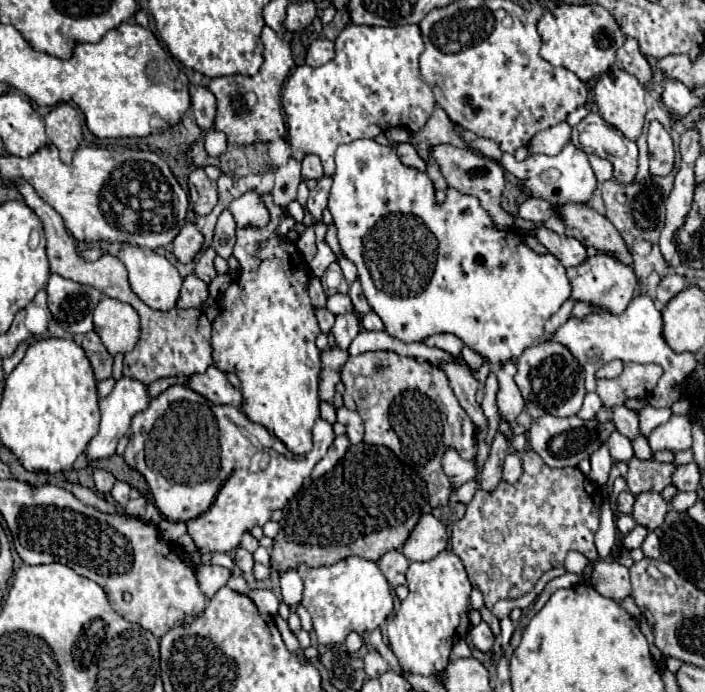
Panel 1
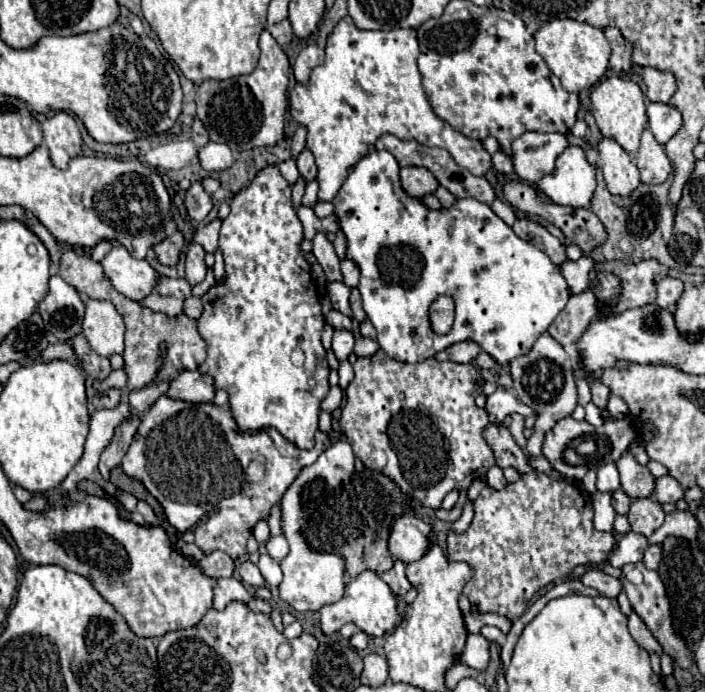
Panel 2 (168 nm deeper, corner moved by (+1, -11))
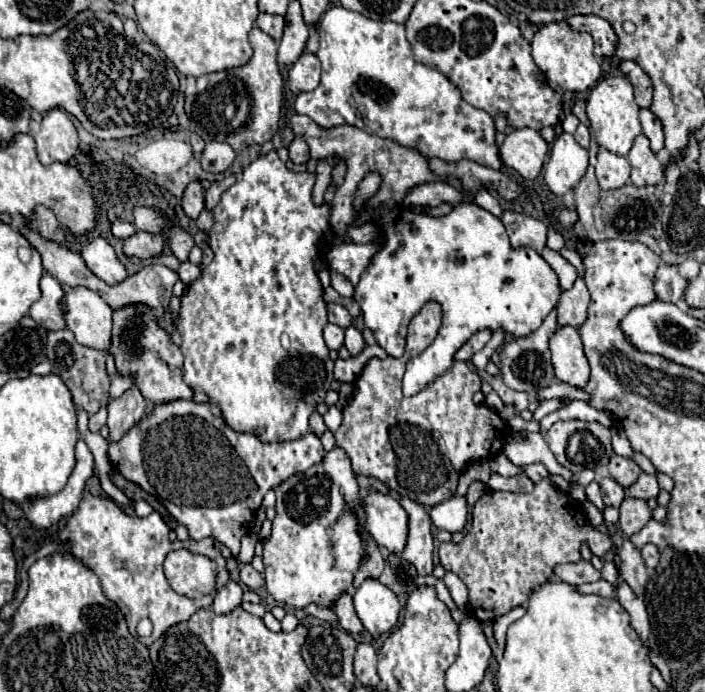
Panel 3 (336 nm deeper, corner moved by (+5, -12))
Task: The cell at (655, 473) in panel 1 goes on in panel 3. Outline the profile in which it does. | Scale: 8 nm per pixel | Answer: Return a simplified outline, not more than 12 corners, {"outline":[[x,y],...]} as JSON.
{"outline":[[623,456],[609,460],[609,474],[623,488],[635,484],[641,468]]}

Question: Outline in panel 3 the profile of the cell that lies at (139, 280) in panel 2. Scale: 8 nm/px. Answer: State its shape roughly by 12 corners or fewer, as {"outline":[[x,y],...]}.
{"outline":[[103,238],[81,250],[87,268],[107,284],[129,276]]}

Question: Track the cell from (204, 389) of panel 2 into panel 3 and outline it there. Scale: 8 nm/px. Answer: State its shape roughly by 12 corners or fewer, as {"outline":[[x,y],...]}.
{"outline":[[143,304],[113,312],[117,372],[155,404],[193,398],[183,354]]}

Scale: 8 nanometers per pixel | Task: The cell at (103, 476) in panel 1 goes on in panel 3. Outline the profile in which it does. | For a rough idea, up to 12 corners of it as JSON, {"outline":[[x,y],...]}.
{"outline":[[137,388],[111,400],[107,444],[119,442],[145,416]]}

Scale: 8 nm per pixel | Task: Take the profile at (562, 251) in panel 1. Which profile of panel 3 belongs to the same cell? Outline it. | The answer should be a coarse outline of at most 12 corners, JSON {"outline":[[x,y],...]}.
{"outline":[[505,210],[513,246],[531,246],[539,254],[547,246],[541,220]]}

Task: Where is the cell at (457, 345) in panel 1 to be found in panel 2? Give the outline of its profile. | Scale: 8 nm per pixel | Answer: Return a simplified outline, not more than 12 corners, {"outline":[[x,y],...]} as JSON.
{"outline":[[461,341],[437,355],[439,361],[471,363],[481,347]]}

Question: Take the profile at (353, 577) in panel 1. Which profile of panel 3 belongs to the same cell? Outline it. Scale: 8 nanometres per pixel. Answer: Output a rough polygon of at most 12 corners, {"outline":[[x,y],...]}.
{"outline":[[367,578],[353,606],[371,636],[389,632],[401,612],[397,596]]}

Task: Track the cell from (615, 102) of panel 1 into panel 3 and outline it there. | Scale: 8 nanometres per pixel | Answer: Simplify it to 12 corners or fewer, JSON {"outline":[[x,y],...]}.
{"outline":[[625,76],[599,80],[587,118],[599,146],[627,156],[641,134]]}

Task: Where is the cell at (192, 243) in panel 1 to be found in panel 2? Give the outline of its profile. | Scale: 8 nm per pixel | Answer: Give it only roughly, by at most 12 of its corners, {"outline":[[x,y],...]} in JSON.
{"outline":[[179,231],[153,245],[161,265],[177,265],[183,235]]}

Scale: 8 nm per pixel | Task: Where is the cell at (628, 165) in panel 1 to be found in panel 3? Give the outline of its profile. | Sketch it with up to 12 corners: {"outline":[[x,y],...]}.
{"outline":[[599,148],[599,186],[615,190],[629,184],[631,164]]}

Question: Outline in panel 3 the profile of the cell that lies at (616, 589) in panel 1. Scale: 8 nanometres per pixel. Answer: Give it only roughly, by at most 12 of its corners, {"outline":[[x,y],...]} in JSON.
{"outline":[[591,562],[559,564],[555,578],[567,584],[585,584],[601,578]]}

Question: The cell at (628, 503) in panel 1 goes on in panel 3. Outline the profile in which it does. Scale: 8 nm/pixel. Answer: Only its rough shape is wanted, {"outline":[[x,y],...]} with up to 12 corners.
{"outline":[[613,478],[601,480],[605,506],[619,508],[625,488]]}

